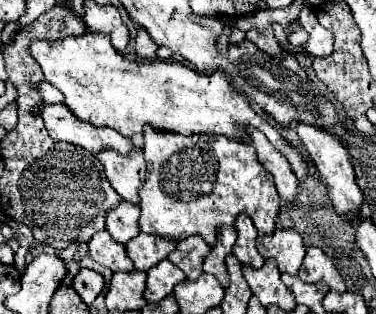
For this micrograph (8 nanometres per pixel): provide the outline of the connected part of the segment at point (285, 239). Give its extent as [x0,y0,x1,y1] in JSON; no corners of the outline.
[256,229,306,275]

